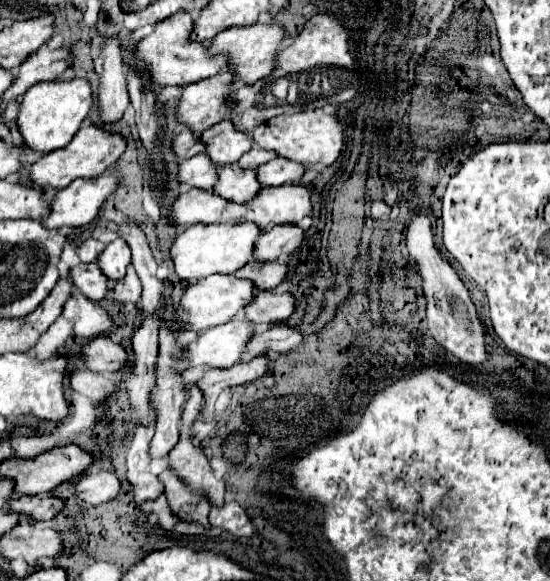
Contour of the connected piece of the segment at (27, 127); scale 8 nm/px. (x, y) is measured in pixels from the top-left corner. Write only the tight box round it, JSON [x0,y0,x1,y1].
[17,78,95,152]

